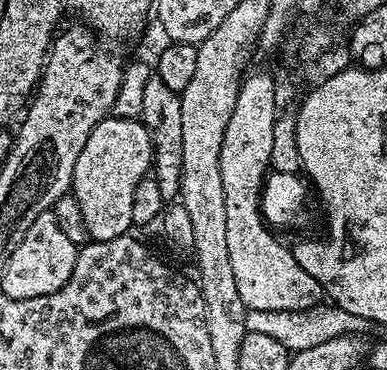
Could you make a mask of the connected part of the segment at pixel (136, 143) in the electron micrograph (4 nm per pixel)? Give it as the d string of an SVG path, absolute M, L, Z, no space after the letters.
M109 115L101 124L93 127L89 139L85 139L85 147L81 147L81 155L77 155L77 167L73 167L70 188L77 199L77 207L81 207L81 219L90 240L108 241L128 236L132 228L133 191L137 191L137 183L152 172L154 159L151 136L142 120Z

